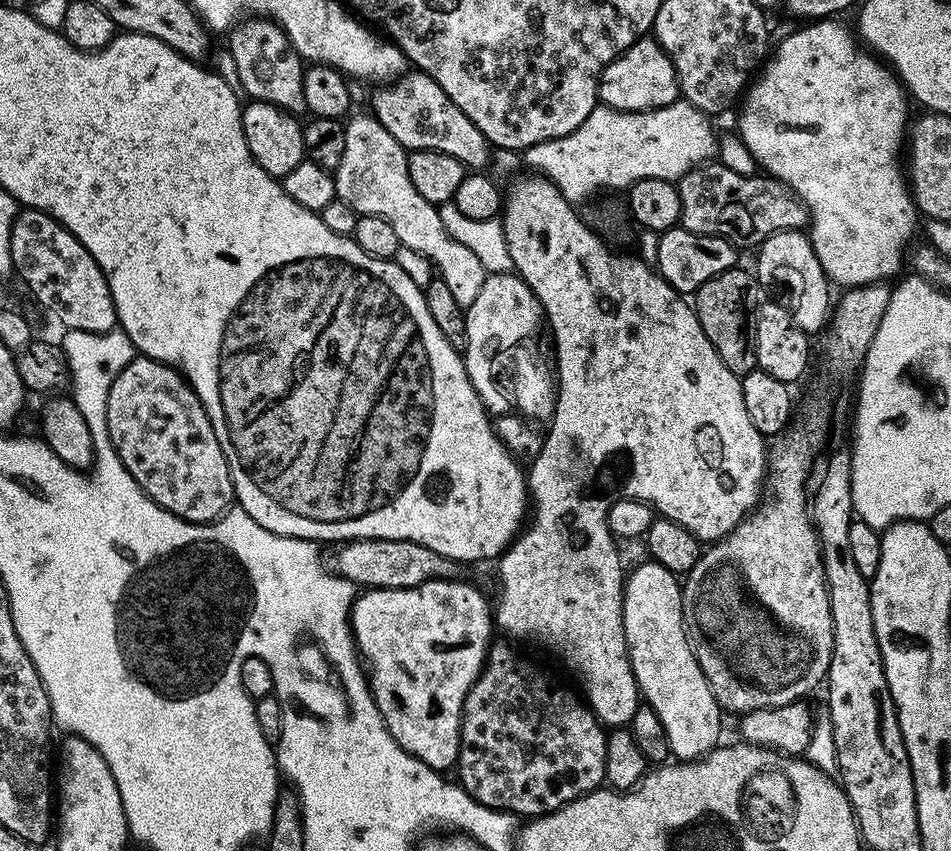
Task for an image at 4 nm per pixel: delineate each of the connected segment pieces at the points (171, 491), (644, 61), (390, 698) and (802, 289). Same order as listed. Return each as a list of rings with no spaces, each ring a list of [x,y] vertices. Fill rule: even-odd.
[[[133,355],[110,386],[106,420],[118,458],[158,506],[191,524],[210,524],[229,511],[234,493],[226,454],[198,394],[172,365]]]
[[[654,38],[635,40],[620,56],[615,56],[600,75],[599,103],[622,112],[650,111],[668,107],[681,99],[680,80],[668,51]]]
[[[464,578],[452,580],[433,579],[406,589],[368,588],[355,597],[355,603],[351,607],[350,621],[352,637],[355,640],[355,651],[361,657],[364,655],[368,659],[367,685],[374,702],[378,706],[378,710],[382,714],[386,730],[392,735],[394,742],[398,742],[401,752],[409,752],[411,756],[418,758],[426,766],[430,766],[438,773],[447,773],[447,768],[456,764],[457,754],[460,753],[460,716],[464,713],[464,699],[472,683],[480,676],[480,669],[484,667],[490,641],[493,639],[491,636],[492,630],[494,631],[494,612],[490,607],[490,600],[488,604],[487,598],[474,585],[467,584]]]
[[[799,229],[775,232],[759,245],[756,254],[758,260],[754,270],[761,285],[765,289],[777,287],[787,290],[786,303],[795,324],[810,336],[814,336],[819,329],[821,331],[827,325],[832,308],[831,287],[817,255],[814,254],[811,239]]]

